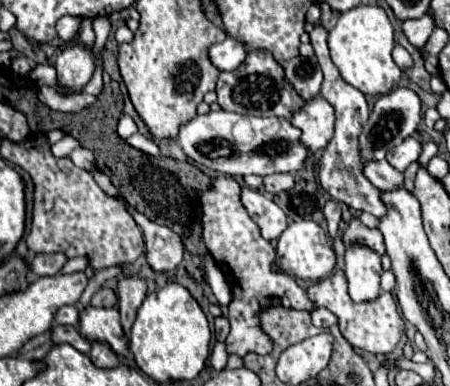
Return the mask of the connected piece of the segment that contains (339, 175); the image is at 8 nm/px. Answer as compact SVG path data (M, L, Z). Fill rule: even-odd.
M317 24L309 32L309 36L311 36L311 44L315 48L315 56L319 58L319 64L321 64L323 76L325 76L319 94L335 110L335 136L331 138L331 142L327 144L325 152L319 160L319 184L333 200L343 202L357 212L369 212L369 214L381 218L383 216L383 202L379 202L379 190L375 190L375 186L371 186L371 182L367 182L367 178L363 176L363 164L359 158L359 134L369 120L367 100L359 90L355 90L353 86L347 86L343 82L343 78L339 78L339 70L335 70L335 64L329 58L327 30L321 24Z

